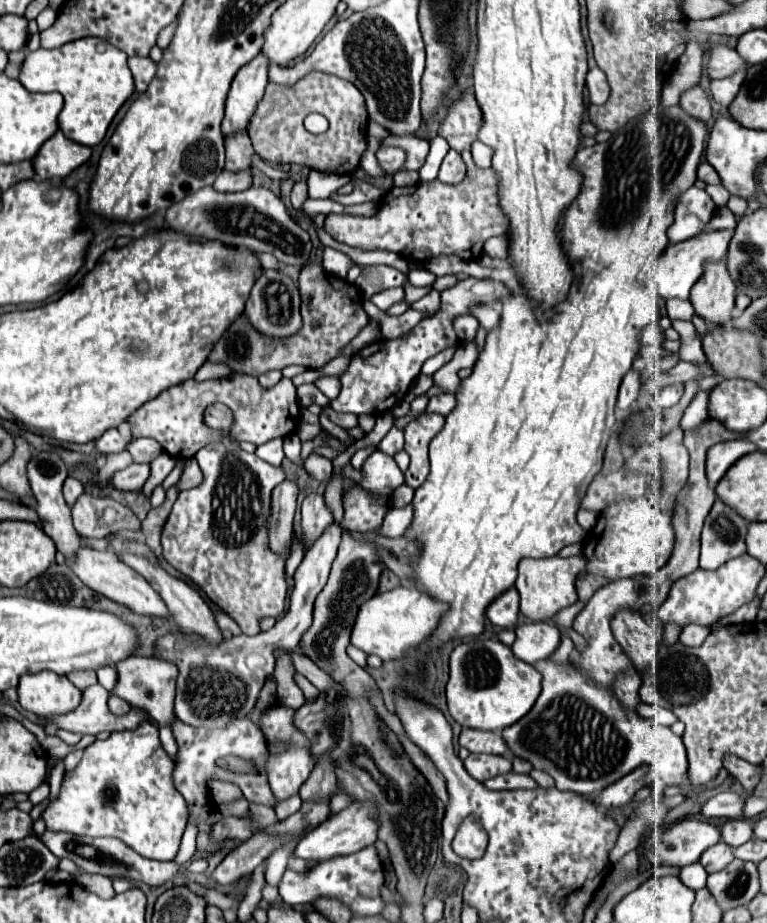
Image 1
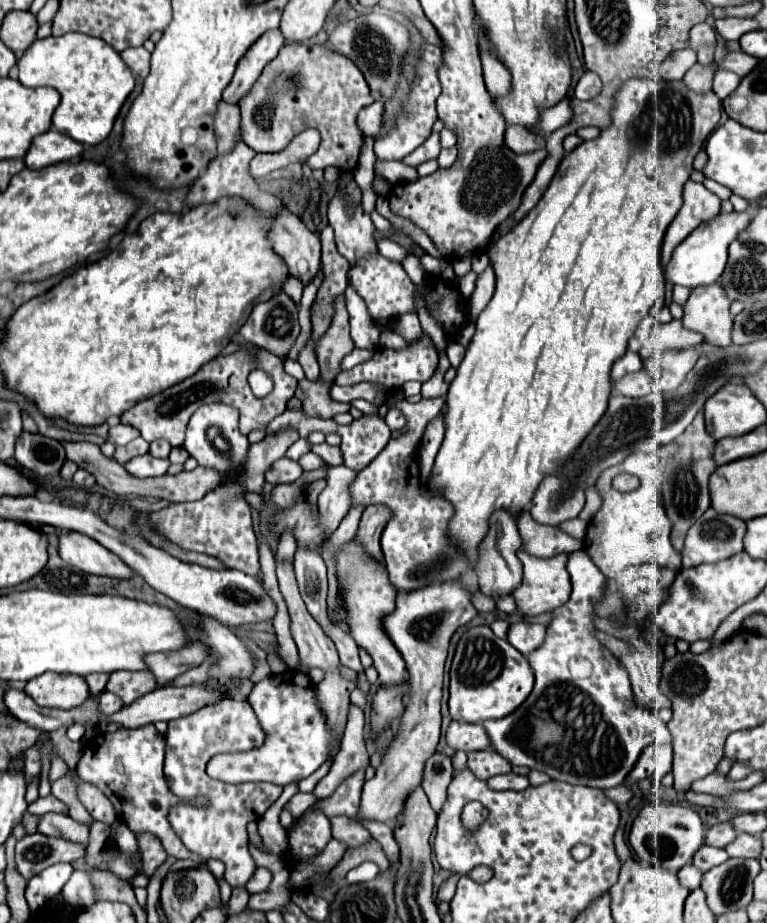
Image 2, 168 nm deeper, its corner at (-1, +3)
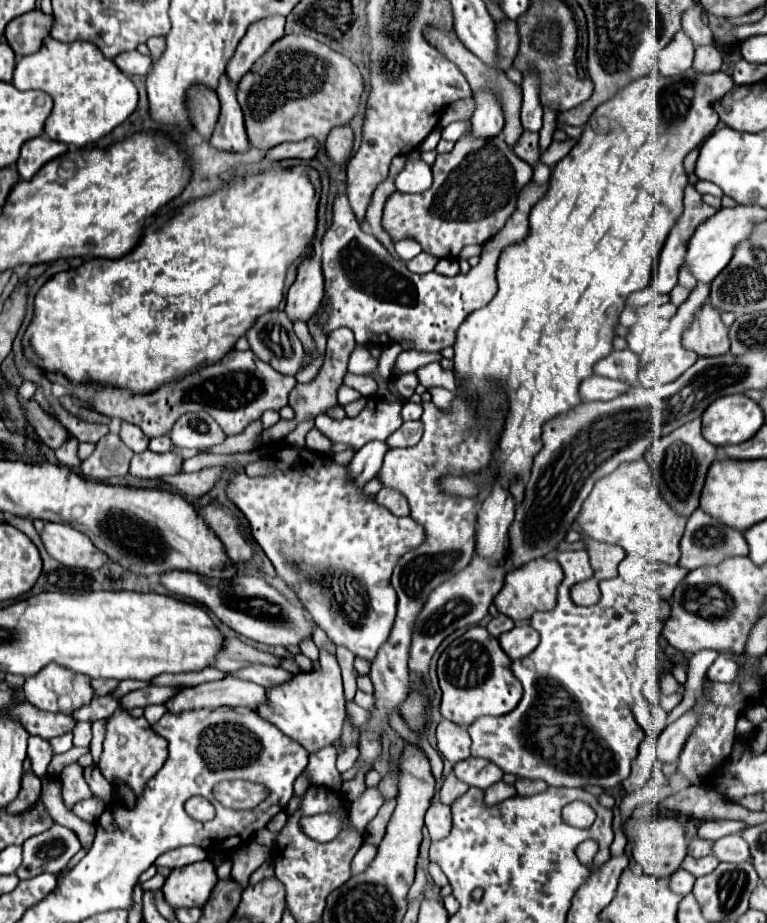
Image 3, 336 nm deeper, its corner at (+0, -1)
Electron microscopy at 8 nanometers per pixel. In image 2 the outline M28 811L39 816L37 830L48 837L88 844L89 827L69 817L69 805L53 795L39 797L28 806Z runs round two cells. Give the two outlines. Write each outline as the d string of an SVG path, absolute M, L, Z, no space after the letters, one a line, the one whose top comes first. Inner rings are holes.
M47 795L47 797L39 797L28 806L28 811L35 815L43 815L46 812L62 813L68 815L69 805L65 802L58 800L53 795Z
M46 812L38 816L37 830L40 834L62 838L64 841L78 842L79 845L88 844L89 827L72 820L69 815Z

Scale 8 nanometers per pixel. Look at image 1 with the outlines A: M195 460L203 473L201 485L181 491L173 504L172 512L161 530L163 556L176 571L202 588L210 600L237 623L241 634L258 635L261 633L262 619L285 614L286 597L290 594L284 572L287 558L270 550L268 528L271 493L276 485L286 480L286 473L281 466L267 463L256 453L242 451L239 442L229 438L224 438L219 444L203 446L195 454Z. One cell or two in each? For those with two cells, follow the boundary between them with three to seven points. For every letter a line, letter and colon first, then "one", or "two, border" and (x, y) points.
A: one

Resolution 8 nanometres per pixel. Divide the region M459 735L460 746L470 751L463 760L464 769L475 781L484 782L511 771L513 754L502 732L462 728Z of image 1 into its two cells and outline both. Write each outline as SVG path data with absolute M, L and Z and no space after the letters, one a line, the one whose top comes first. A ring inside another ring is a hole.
M462 728L459 735L460 746L468 749L470 753L502 755L513 758L513 754L500 731Z
M470 753L463 760L463 765L475 781L484 782L491 777L511 771L512 759L502 755Z

